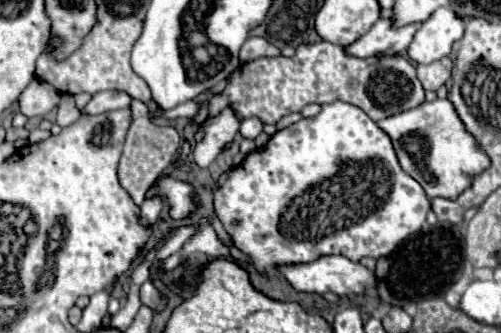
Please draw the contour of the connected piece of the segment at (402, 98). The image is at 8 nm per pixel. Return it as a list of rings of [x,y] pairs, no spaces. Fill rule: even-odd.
[[[322,40],[322,42],[316,42],[316,44],[300,44],[298,50],[296,50],[296,54],[294,54],[292,58],[286,58],[286,56],[276,56],[276,58],[256,58],[256,60],[250,60],[250,62],[246,62],[246,64],[240,64],[240,66],[230,74],[226,88],[224,88],[220,94],[214,94],[214,96],[210,98],[210,102],[208,102],[208,118],[206,118],[206,122],[208,122],[210,118],[214,118],[214,116],[220,116],[220,112],[222,112],[226,106],[230,106],[230,108],[234,110],[234,116],[236,116],[240,122],[246,120],[246,118],[254,118],[254,116],[258,116],[258,118],[262,120],[262,124],[276,124],[282,116],[292,114],[292,112],[300,112],[300,110],[302,110],[304,106],[308,106],[308,104],[328,104],[328,102],[334,102],[334,100],[350,102],[350,104],[362,108],[362,110],[364,110],[364,112],[366,112],[374,122],[378,122],[378,120],[382,120],[382,118],[388,118],[388,116],[400,114],[400,112],[404,112],[404,110],[410,110],[410,108],[416,108],[418,104],[422,104],[422,102],[424,102],[424,88],[422,88],[420,80],[416,78],[416,66],[414,66],[410,60],[402,58],[402,56],[370,56],[370,58],[354,58],[354,56],[346,54],[346,48]]]

